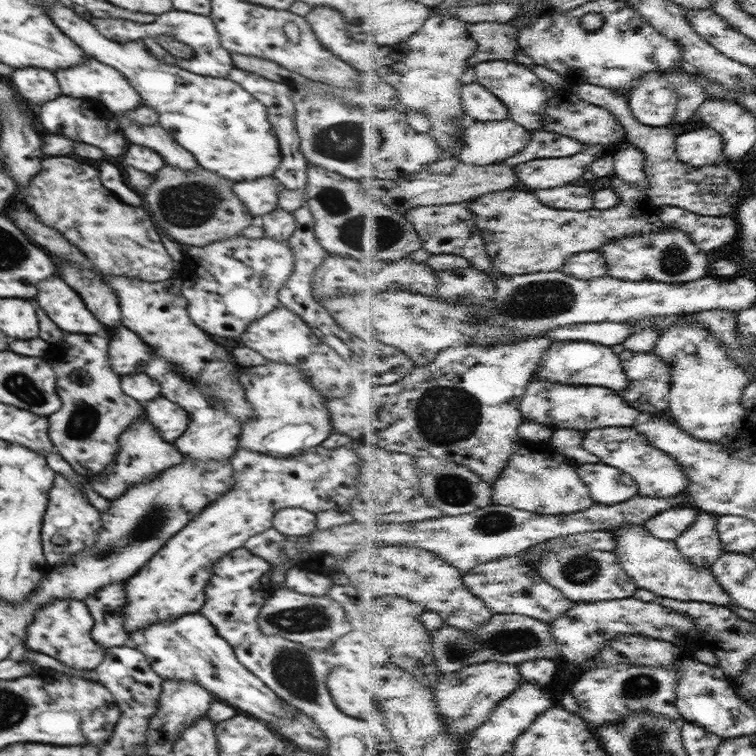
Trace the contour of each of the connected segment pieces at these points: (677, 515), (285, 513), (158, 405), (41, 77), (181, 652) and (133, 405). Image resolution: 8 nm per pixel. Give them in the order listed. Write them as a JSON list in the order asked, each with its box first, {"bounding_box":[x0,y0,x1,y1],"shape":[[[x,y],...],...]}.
[{"bounding_box":[647,506,701,541],"shape":[[[696,506],[671,508],[647,522],[650,532],[664,540],[678,541],[699,520],[701,510]]]},{"bounding_box":[273,508,316,537],"shape":[[[285,508],[275,511],[273,527],[286,537],[307,536],[316,528],[316,514],[301,508]]]},{"bounding_box":[145,396,189,443],"shape":[[[160,396],[148,402],[145,412],[167,442],[176,443],[176,439],[186,432],[189,423],[187,410],[166,397]]]},{"bounding_box":[9,68,61,106],"shape":[[[28,68],[14,69],[9,80],[21,98],[30,100],[36,106],[58,98],[61,95],[61,88],[57,76],[50,69]]]},{"bounding_box":[129,612,294,726],"shape":[[[199,612],[139,628],[130,632],[129,638],[130,644],[144,654],[154,673],[164,680],[199,684],[217,700],[236,708],[238,712],[252,714],[270,726],[285,725],[289,718],[294,717],[290,713],[291,706],[236,659],[233,648]]]},{"bounding_box":[47,334,144,479],"shape":[[[64,334],[64,340],[58,344],[50,344],[50,349],[57,351],[57,355],[48,358],[47,361],[54,367],[53,371],[57,378],[56,390],[62,403],[60,410],[48,417],[50,442],[79,475],[91,479],[114,460],[120,447],[119,436],[144,414],[144,404],[124,394],[121,389],[121,376],[109,368],[108,338],[97,334]]]}]

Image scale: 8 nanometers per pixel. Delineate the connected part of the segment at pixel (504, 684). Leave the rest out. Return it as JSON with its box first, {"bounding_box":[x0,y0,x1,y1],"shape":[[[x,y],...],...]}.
{"bounding_box":[435,661,524,736],"shape":[[[494,661],[474,664],[464,668],[462,672],[450,672],[442,676],[435,694],[450,732],[464,736],[480,729],[490,720],[500,703],[522,687],[524,680],[520,666]]]}

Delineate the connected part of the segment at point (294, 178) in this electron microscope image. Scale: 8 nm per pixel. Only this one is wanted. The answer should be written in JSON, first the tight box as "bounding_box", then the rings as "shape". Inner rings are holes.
{"bounding_box":[228,67,308,190],"shape":[[[236,67],[228,74],[228,78],[237,82],[267,108],[268,118],[278,137],[281,152],[280,165],[273,173],[274,179],[280,181],[287,190],[306,189],[308,181],[306,176],[307,159],[300,150],[299,136],[295,127],[295,104],[290,96],[292,94],[290,88],[284,83],[274,82],[269,78],[264,78],[256,73],[252,74],[252,72]]]}

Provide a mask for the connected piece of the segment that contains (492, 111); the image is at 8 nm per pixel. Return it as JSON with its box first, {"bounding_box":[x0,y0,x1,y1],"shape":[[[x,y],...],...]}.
{"bounding_box":[463,80,511,121],"shape":[[[478,80],[464,84],[463,99],[465,112],[472,121],[503,121],[511,118],[507,103]]]}

